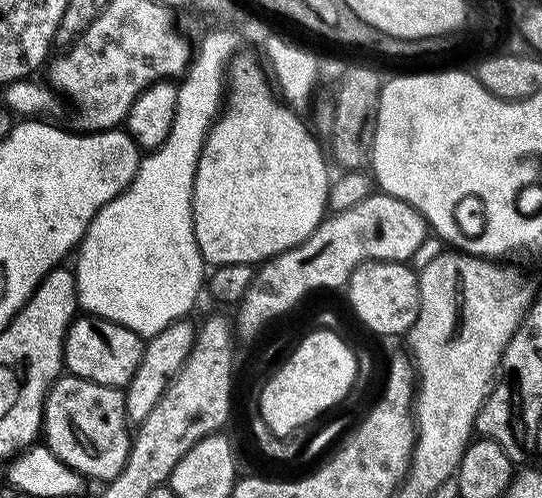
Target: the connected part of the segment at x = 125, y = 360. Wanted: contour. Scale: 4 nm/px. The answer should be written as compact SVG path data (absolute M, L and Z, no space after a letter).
M79 316L68 326L63 337L63 364L68 375L125 388L141 364L144 345L140 335L121 324L94 316Z

